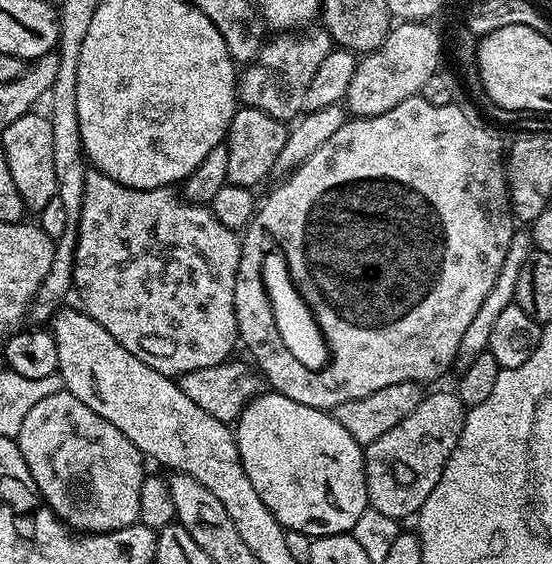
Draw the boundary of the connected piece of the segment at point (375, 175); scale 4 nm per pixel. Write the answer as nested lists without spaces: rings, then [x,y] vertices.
[[[411,95],[406,101],[394,105],[381,115],[374,117],[349,118],[306,161],[302,161],[293,171],[287,172],[284,179],[268,196],[263,196],[258,207],[258,223],[270,236],[275,246],[286,257],[286,265],[290,269],[290,277],[298,289],[298,293],[306,301],[310,313],[314,313],[314,321],[318,321],[318,329],[328,342],[330,356],[330,379],[340,388],[346,399],[370,397],[370,393],[378,393],[378,389],[386,389],[389,376],[380,375],[380,351],[388,347],[388,343],[396,343],[396,375],[395,382],[418,383],[427,385],[431,379],[444,375],[456,362],[456,354],[460,351],[462,333],[466,333],[470,321],[478,313],[486,293],[494,289],[494,281],[498,278],[498,269],[502,269],[502,261],[506,261],[506,249],[510,249],[510,241],[514,230],[512,204],[509,202],[508,181],[505,175],[506,155],[500,152],[500,143],[484,127],[479,127],[474,120],[468,119],[460,105],[430,105],[430,101]]]

